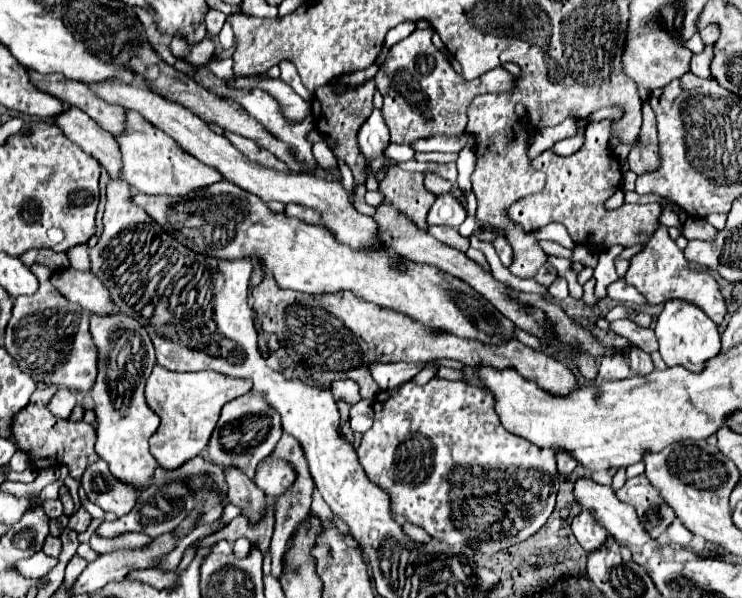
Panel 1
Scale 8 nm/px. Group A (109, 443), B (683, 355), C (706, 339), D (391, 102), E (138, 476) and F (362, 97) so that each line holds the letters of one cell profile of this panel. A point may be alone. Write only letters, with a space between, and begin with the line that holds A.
A E
B C
D
F

